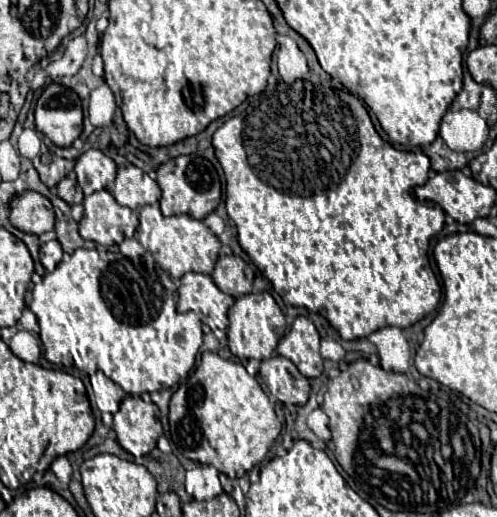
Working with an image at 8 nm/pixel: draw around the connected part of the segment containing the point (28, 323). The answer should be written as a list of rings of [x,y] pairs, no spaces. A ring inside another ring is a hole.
[[[29,308],[23,310],[23,316],[21,316],[21,320],[19,320],[19,326],[21,326],[23,330],[29,330],[29,332],[39,332],[37,318],[35,318],[35,314],[33,314]]]

